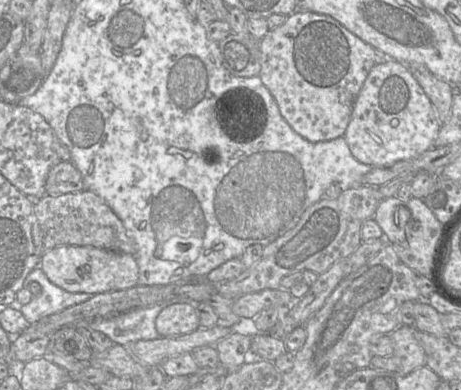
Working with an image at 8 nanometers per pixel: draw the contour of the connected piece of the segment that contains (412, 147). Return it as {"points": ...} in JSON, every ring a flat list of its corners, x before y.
{"points":[[391,60,375,64,370,70,355,100,344,138,358,162,373,168,390,168,400,161,417,158,433,148,440,128,432,102,406,64]]}

